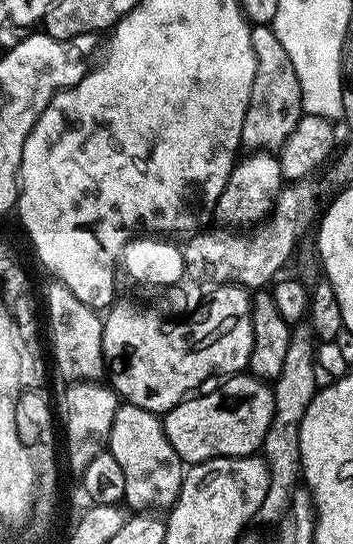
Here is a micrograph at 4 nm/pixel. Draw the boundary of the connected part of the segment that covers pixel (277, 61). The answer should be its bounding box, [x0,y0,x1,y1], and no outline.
[242,25,304,151]

